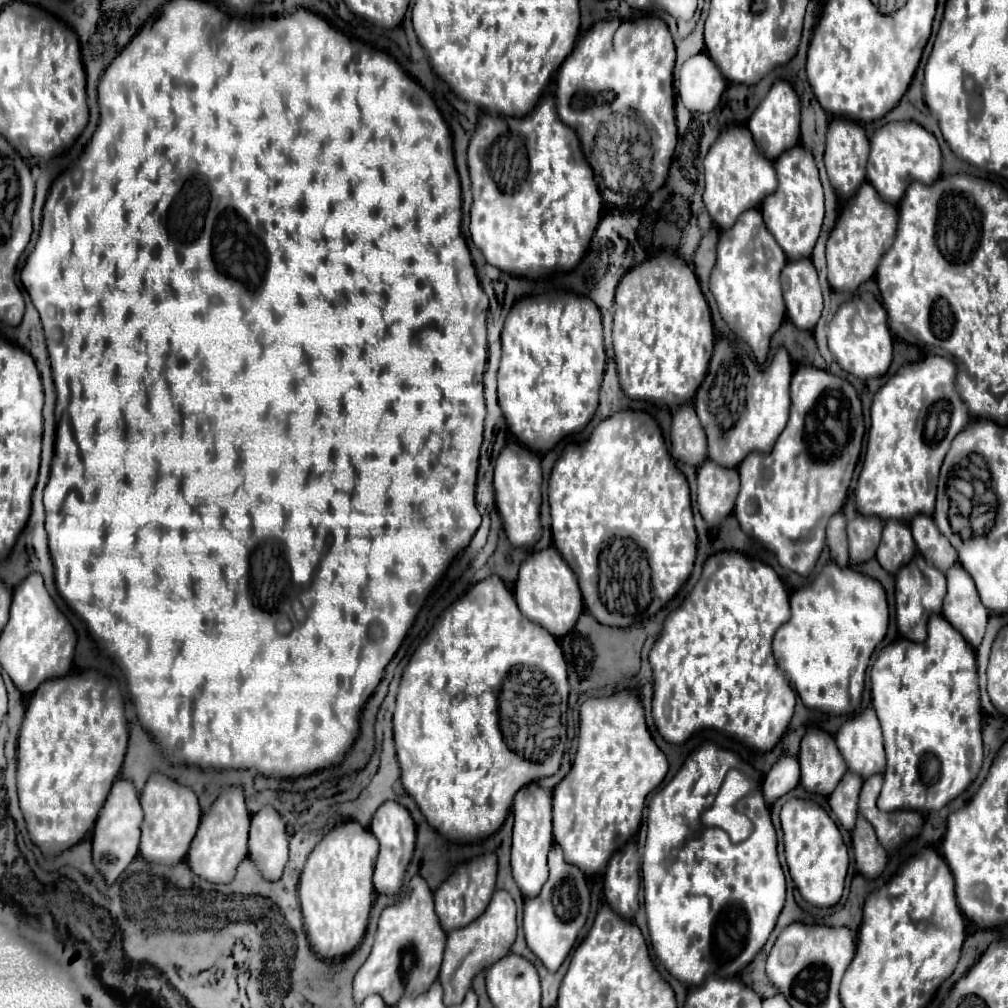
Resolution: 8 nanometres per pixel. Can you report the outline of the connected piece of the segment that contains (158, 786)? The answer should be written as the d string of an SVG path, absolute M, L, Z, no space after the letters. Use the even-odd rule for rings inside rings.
M152 773L146 781L146 787L140 795L140 803L144 809L144 823L142 823L142 841L140 841L140 855L146 861L174 865L184 859L188 853L190 841L196 835L200 823L200 805L198 797L190 787L182 787L176 779L166 777L162 773Z

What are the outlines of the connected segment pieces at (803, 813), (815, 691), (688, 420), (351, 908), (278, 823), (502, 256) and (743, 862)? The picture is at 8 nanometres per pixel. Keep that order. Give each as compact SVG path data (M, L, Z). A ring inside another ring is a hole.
M792 797L784 803L782 813L782 831L784 831L784 851L790 877L796 883L800 895L814 907L832 907L840 901L844 879L848 871L848 849L842 841L838 825L830 815L810 799Z
M828 561L812 583L796 589L790 595L790 611L790 619L776 631L772 643L778 667L786 671L786 677L794 683L806 707L836 715L852 713L862 701L870 655L884 639L888 629L888 603L882 583L878 579L862 575L860 571L854 571L852 567L838 567L834 561Z
M684 403L672 419L672 457L698 467L706 459L706 433L692 403Z
M358 821L336 825L312 849L298 883L298 897L304 915L304 929L312 949L320 957L340 957L360 943L372 905L372 873L378 855L378 839Z
M262 807L252 815L250 857L256 861L264 879L280 879L288 861L288 833L284 817L272 807Z
M544 95L538 107L522 117L520 123L484 113L470 139L468 167L474 195L470 235L490 265L528 279L536 279L538 271L556 265L566 271L578 265L600 221L603 199L594 181L594 171L580 149L580 139L574 129L558 119L552 95Z
M714 743L702 745L684 761L676 777L668 785L664 785L648 803L648 837L641 864L648 931L660 963L670 971L672 977L676 977L684 985L700 985L708 975L738 975L740 969L754 959L754 955L770 937L786 899L786 881L776 849L776 829L772 825L769 807L759 789L736 804L736 809L745 814L746 809L762 805L758 807L762 811L756 811L756 817L750 817L756 831L746 841L730 843L726 831L706 829L702 825L702 813L712 807L728 769L730 765L726 761L724 749ZM672 853L678 853L678 869L668 869L666 865L666 857Z

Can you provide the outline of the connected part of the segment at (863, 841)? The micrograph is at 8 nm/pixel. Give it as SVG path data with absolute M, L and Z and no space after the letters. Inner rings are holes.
M858 815L856 819L856 827L852 831L852 845L858 871L866 877L878 877L888 861L888 853L878 843L872 825L862 815Z

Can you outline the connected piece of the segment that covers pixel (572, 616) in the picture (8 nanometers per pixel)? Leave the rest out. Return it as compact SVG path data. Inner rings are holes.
M552 545L542 551L530 553L520 563L514 597L516 597L516 603L522 611L522 615L528 617L530 621L542 625L544 629L548 629L554 637L566 635L574 627L578 615L582 613L582 595L578 589L576 575L572 573L572 569L566 565L562 555Z

